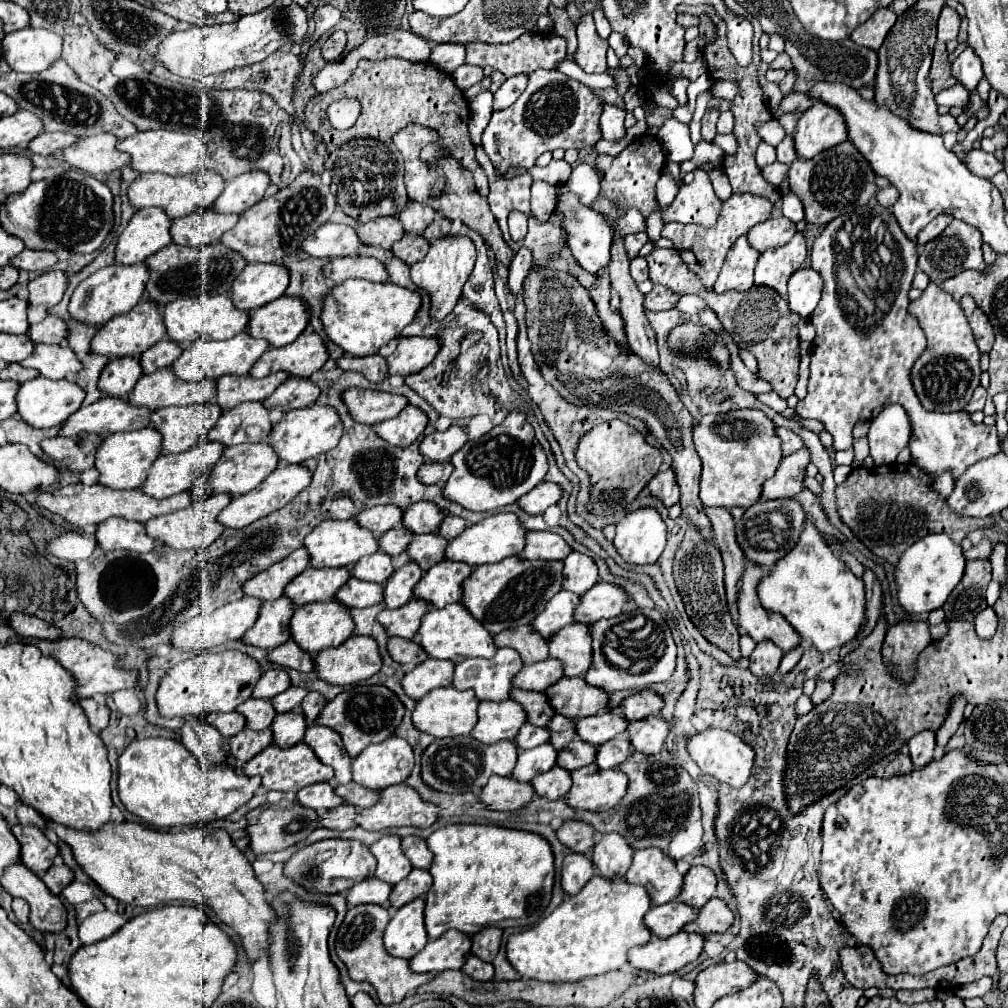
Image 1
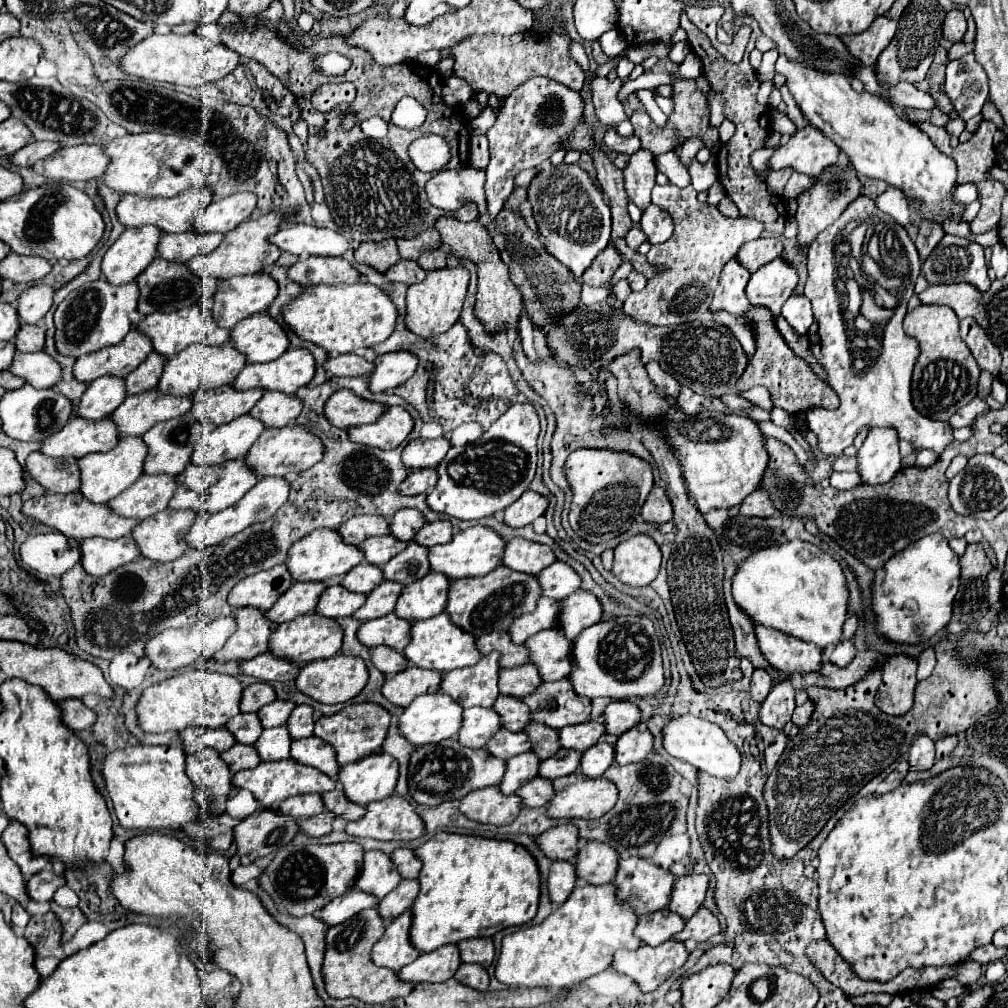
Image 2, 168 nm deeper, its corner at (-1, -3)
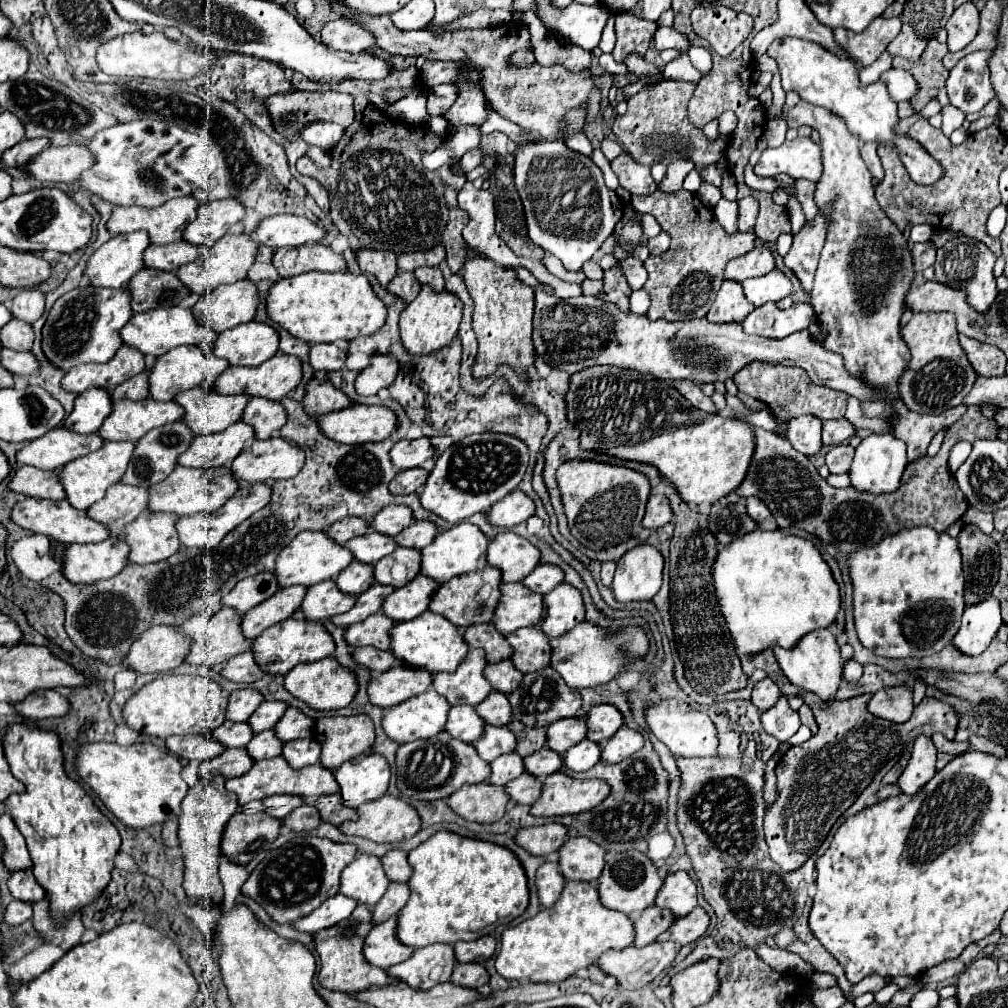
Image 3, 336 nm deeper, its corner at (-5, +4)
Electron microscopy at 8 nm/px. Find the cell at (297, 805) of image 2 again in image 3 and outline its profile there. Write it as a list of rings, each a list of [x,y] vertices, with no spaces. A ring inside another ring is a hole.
[[[273,795],[273,797],[263,799],[263,805],[265,805],[265,813],[269,813],[277,819],[283,819],[293,809],[301,807],[303,799],[299,795]]]

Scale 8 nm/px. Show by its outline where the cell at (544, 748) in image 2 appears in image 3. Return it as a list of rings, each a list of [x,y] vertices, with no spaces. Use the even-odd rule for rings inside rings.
[[[513,719],[509,723],[509,729],[517,735],[517,753],[521,757],[525,755],[531,755],[535,751],[541,751],[543,747],[547,747],[545,743],[545,729],[539,729],[539,727],[525,727],[521,721]]]

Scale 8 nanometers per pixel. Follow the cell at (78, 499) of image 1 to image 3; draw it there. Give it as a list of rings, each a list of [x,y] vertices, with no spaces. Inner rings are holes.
[[[27,497],[19,503],[15,503],[11,519],[23,529],[47,535],[61,543],[97,543],[97,541],[105,541],[109,537],[109,531],[105,531],[105,527],[101,527],[101,523],[97,523],[95,519],[89,519],[89,515],[85,515],[85,511],[77,511],[75,507],[69,507],[67,499],[51,501],[51,499]]]

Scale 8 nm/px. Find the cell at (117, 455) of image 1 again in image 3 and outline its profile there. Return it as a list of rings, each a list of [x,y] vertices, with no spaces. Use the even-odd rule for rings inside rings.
[[[105,443],[99,451],[93,451],[81,459],[75,459],[73,463],[67,463],[61,471],[67,501],[77,509],[87,509],[97,499],[103,499],[107,487],[121,481],[121,475],[125,475],[129,459],[133,455],[133,447],[135,443]]]

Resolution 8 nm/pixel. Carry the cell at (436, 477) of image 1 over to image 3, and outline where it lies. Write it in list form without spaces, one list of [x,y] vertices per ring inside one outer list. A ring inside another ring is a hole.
[[[417,467],[417,469],[409,469],[409,471],[399,471],[395,475],[395,479],[389,483],[389,491],[393,495],[409,495],[415,493],[417,489],[421,489],[425,485],[425,479],[429,477],[429,471]]]

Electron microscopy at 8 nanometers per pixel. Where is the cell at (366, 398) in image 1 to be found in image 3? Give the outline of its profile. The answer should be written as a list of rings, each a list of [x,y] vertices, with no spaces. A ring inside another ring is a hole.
[[[317,379],[307,385],[307,395],[303,399],[303,407],[309,411],[309,415],[325,415],[331,411],[347,409],[351,405],[355,403],[341,389],[335,389],[329,381],[319,383]]]

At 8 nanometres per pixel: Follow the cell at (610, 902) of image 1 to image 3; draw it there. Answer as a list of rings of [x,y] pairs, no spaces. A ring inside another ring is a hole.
[[[569,881],[565,883],[565,889],[559,897],[559,901],[553,907],[541,909],[535,917],[521,921],[515,927],[509,927],[503,931],[501,935],[501,951],[497,953],[495,959],[495,967],[497,973],[509,981],[513,979],[531,979],[535,983],[541,981],[563,981],[567,977],[571,977],[575,971],[593,965],[599,955],[607,949],[625,949],[633,943],[633,921],[629,917],[625,917],[621,911],[611,911],[607,907],[601,905],[599,895],[597,895],[597,887],[593,883],[585,883],[585,881]]]

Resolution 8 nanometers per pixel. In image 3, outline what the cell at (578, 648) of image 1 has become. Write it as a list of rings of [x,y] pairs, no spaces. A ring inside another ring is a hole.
[[[539,627],[517,629],[513,635],[507,637],[507,641],[513,647],[511,661],[519,671],[533,673],[549,667],[549,659],[551,659],[549,637]]]

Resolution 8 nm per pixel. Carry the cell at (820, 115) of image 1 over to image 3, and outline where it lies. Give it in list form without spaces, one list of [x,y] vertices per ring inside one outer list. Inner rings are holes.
[[[797,137],[777,149],[765,149],[755,173],[761,177],[789,173],[793,179],[817,181],[821,179],[821,145],[811,141],[811,137]]]

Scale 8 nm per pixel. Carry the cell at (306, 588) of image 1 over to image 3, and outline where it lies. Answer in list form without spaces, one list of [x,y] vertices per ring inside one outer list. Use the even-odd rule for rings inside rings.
[[[283,587],[273,597],[247,611],[241,623],[243,635],[247,639],[255,639],[267,627],[289,619],[301,607],[301,599],[305,597],[305,591],[307,587]]]

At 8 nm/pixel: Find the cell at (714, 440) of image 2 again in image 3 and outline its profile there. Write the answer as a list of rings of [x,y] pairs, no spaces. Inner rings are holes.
[[[599,365],[589,367],[571,377],[567,393],[567,417],[573,423],[583,423],[581,447],[597,449],[619,459],[651,463],[659,469],[681,495],[685,503],[717,503],[731,491],[737,491],[749,463],[753,459],[753,427],[737,417],[723,417],[719,413],[705,413],[691,407],[691,403],[671,385],[651,375],[625,371],[619,367]]]

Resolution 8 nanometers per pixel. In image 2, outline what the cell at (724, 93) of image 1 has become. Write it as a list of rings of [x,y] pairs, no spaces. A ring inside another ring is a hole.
[[[715,94],[710,98],[710,117],[709,124],[712,127],[718,127],[723,122],[723,96]]]

